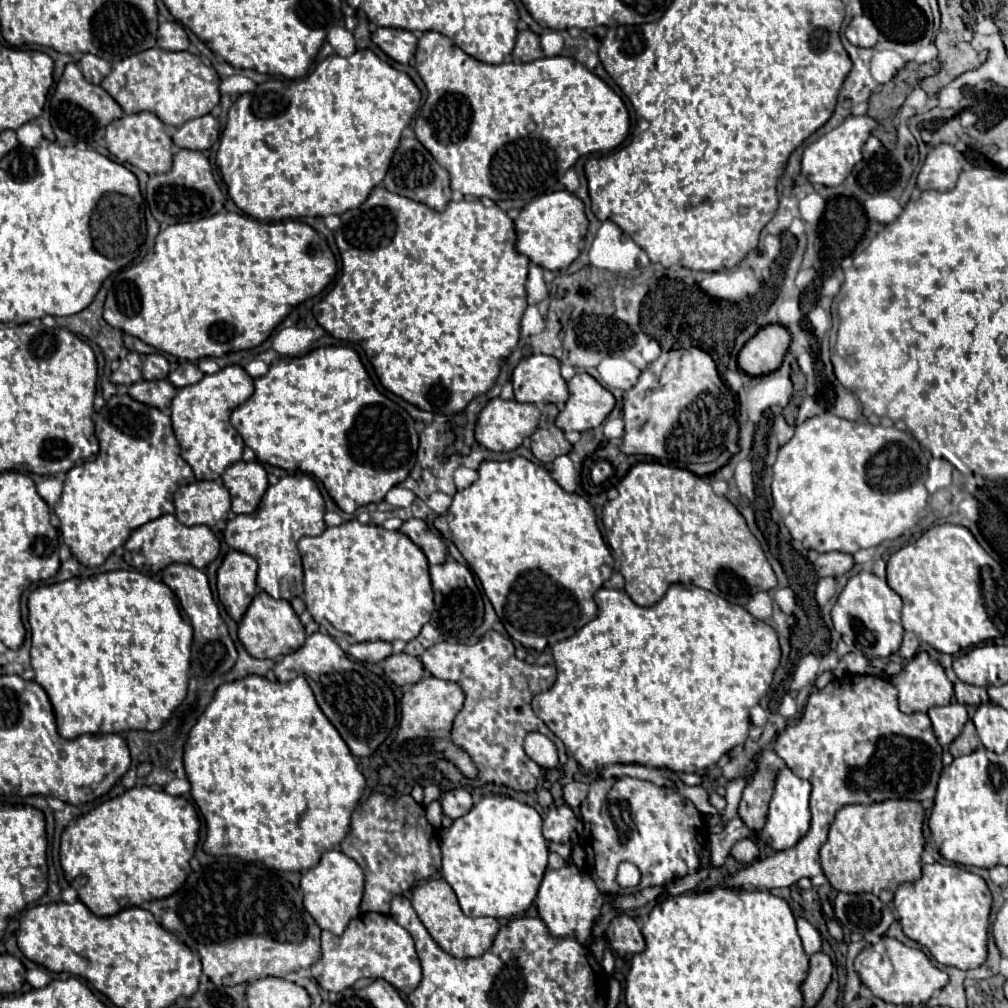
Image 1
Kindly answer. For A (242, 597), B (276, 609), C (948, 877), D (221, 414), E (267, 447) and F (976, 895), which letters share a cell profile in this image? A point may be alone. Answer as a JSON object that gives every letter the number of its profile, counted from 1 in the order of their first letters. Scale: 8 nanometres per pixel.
{"A":1,"B":2,"C":3,"D":4,"E":5,"F":3}

